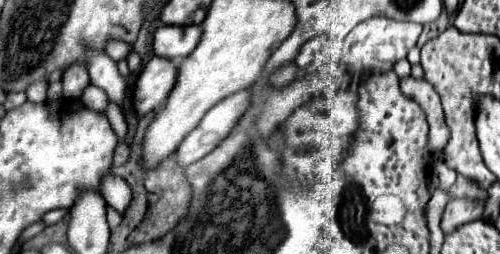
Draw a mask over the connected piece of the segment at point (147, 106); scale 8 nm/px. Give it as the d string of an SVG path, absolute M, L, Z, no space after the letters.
M153 56L139 72L133 88L133 108L137 116L145 116L161 108L175 84L177 68L171 60Z

